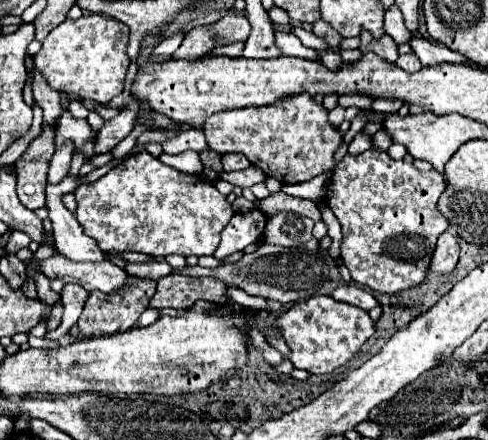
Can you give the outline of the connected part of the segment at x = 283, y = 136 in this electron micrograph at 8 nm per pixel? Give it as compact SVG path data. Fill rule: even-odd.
M300 94L262 108L230 110L210 116L204 124L208 146L218 154L240 152L266 176L282 184L298 184L334 166L332 156L342 142L342 134L330 126L328 112L310 96Z

